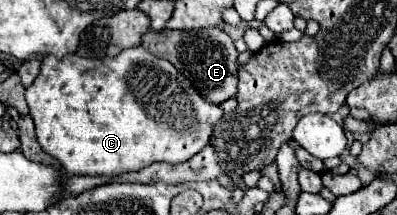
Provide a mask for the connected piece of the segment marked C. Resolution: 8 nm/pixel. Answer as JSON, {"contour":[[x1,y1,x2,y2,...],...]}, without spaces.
{"contour":[[141,45,99,61,79,55,65,55,63,59,45,55,37,79,25,89,25,99,41,149,55,157,67,175,117,177,155,161,183,163,207,145,213,125,223,115,223,109,201,99,197,89,167,59,149,53]]}

